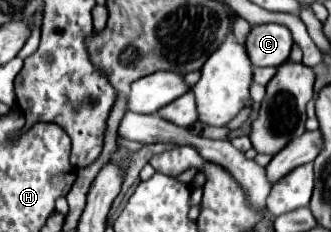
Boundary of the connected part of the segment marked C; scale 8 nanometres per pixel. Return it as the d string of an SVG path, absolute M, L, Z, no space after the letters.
M257 24L245 38L245 50L253 66L281 66L291 52L293 38L287 26Z

